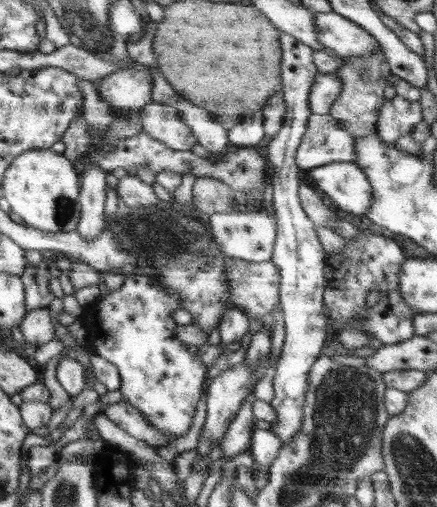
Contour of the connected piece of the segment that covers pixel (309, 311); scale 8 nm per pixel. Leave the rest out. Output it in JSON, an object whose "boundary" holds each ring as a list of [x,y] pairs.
{"boundary":[[[279,32],[279,41],[286,113],[282,127],[267,143],[267,156],[268,165],[273,166],[273,205],[276,212],[276,240],[271,260],[281,277],[279,304],[285,320],[285,337],[272,379],[275,397],[270,405],[276,412],[276,421],[271,424],[270,430],[281,438],[283,445],[291,445],[293,436],[303,424],[303,404],[309,387],[310,368],[318,356],[326,352],[330,328],[323,303],[325,250],[319,242],[316,224],[307,217],[301,205],[298,189],[302,172],[294,161],[311,115],[308,96],[319,71],[313,63],[313,48],[284,32]]]}

